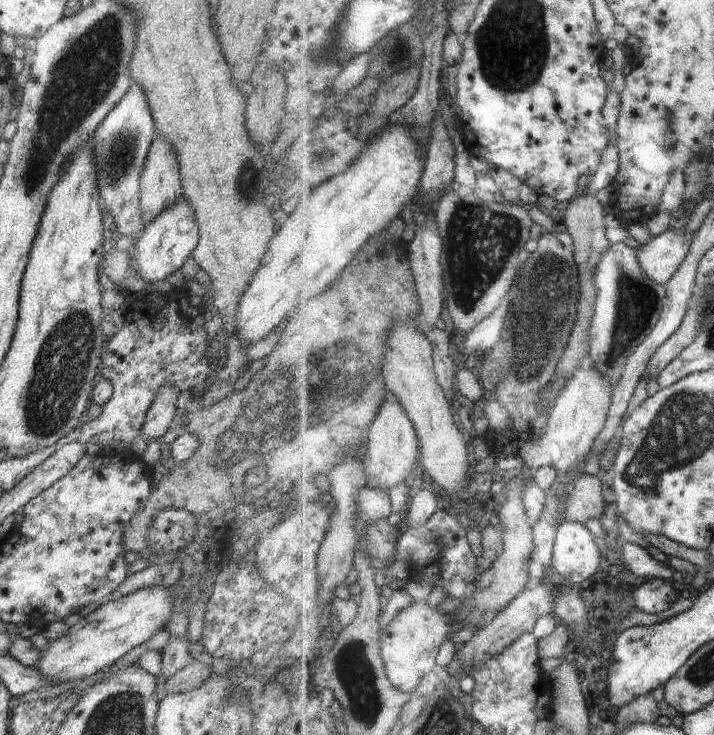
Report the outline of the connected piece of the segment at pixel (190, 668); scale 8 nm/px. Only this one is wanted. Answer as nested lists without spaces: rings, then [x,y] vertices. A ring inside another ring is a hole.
[[[197,658],[171,676],[164,684],[167,695],[185,693],[202,686],[202,683],[213,674],[211,665],[203,664]]]

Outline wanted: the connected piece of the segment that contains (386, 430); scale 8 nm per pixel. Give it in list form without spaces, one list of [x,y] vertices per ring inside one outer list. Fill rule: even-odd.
[[[390,394],[384,404],[380,407],[380,412],[368,430],[368,440],[365,445],[364,460],[369,474],[369,486],[381,485],[380,490],[387,490],[406,482],[414,466],[418,464],[418,456],[421,452],[421,438],[412,420],[408,414],[407,408],[403,402],[396,396]]]

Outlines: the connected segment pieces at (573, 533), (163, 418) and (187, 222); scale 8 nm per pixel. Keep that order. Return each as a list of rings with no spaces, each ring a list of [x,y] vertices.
[[[566,521],[559,526],[553,566],[572,584],[584,587],[600,570],[604,552],[585,524]]]
[[[166,385],[158,389],[141,426],[140,433],[144,439],[159,439],[168,432],[168,429],[174,427],[172,420],[177,414],[176,401],[178,394],[180,394],[180,390],[176,386]]]
[[[182,196],[145,224],[140,238],[134,244],[132,261],[133,272],[137,272],[149,287],[153,282],[164,280],[176,272],[193,256],[193,250],[199,241],[199,228],[194,216],[194,209]]]

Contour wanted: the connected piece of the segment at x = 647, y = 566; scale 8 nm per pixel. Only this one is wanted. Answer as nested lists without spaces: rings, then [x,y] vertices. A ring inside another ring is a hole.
[[[630,543],[625,546],[624,558],[627,566],[636,575],[642,576],[645,580],[661,578],[670,581],[676,574],[671,564],[656,560],[646,547],[642,547],[636,543]]]

